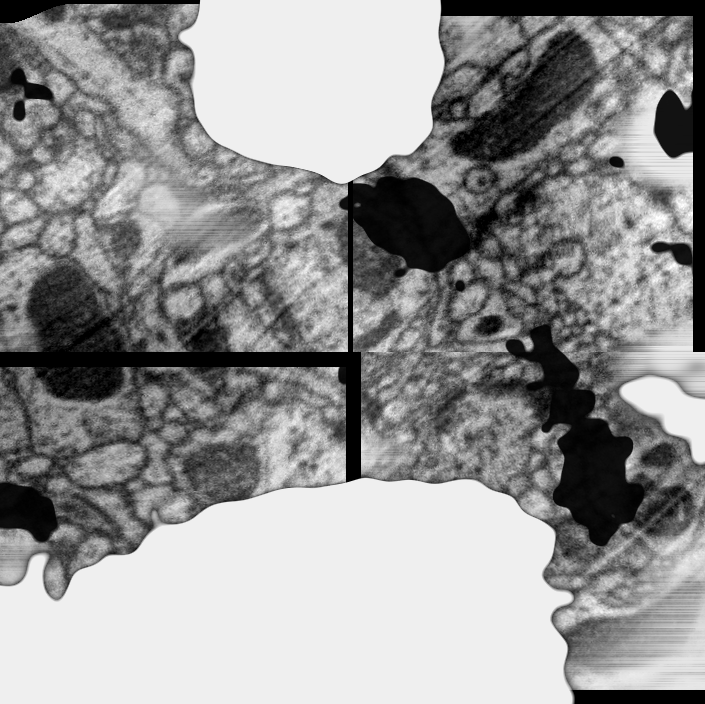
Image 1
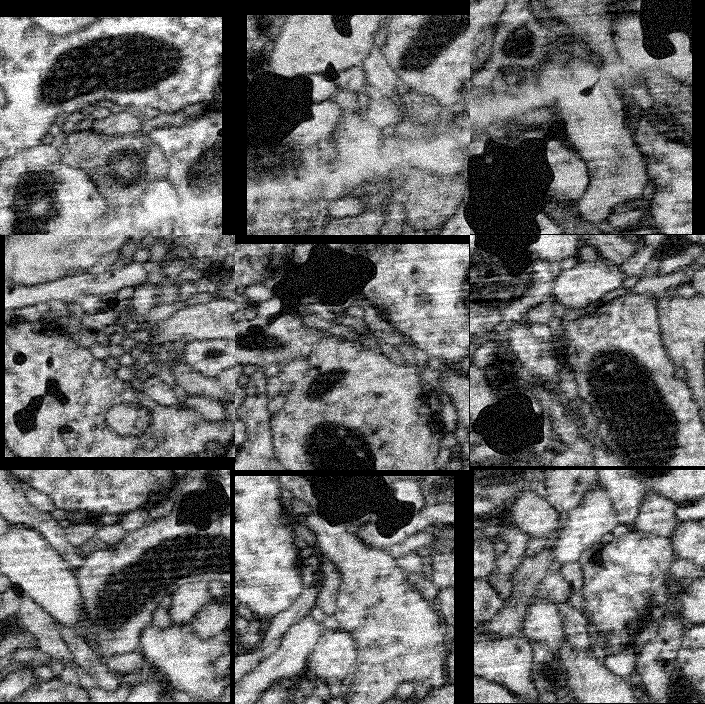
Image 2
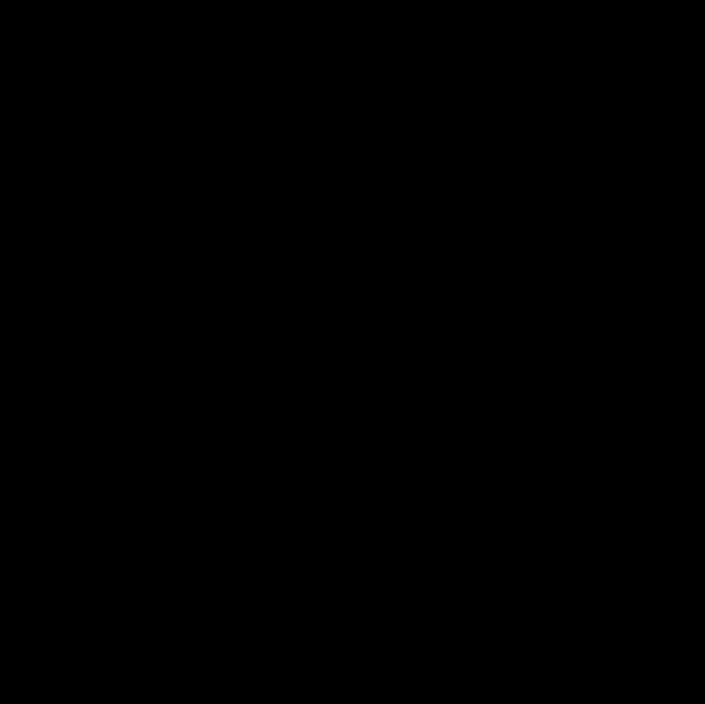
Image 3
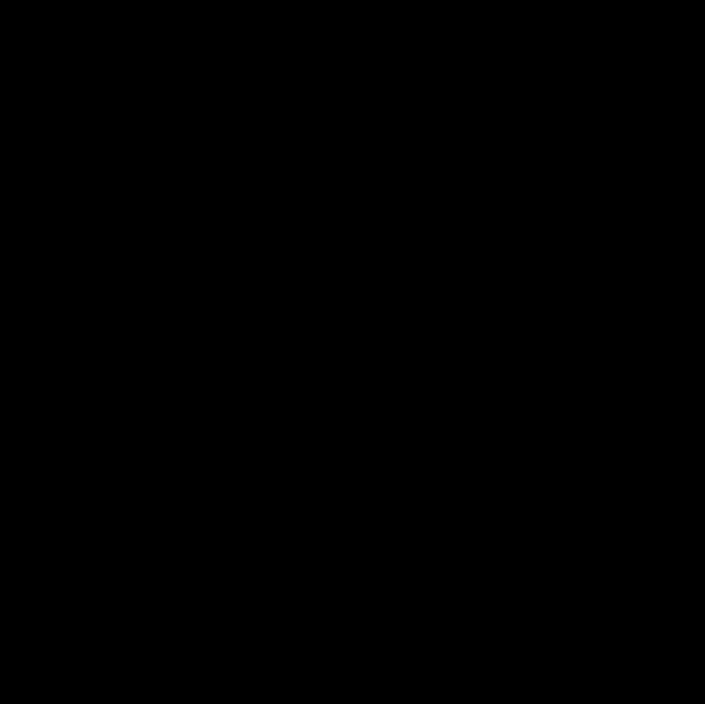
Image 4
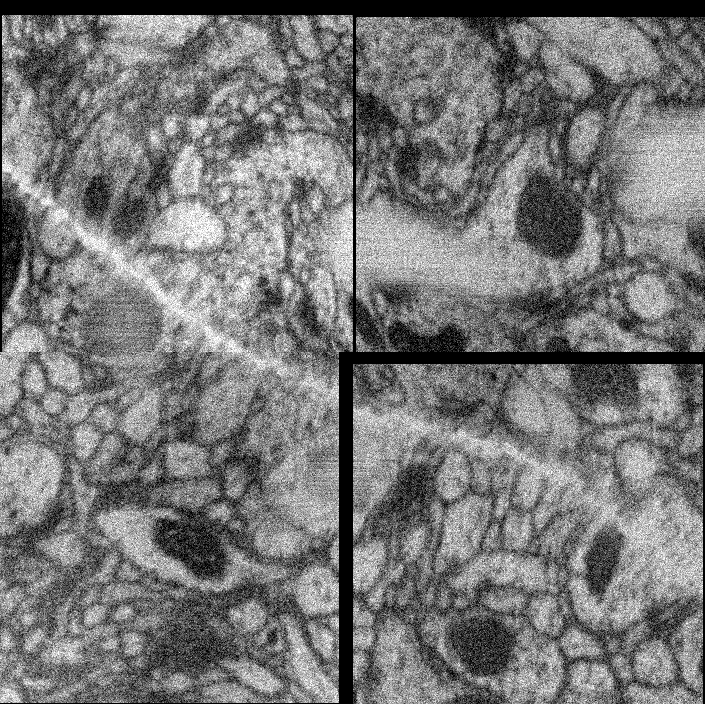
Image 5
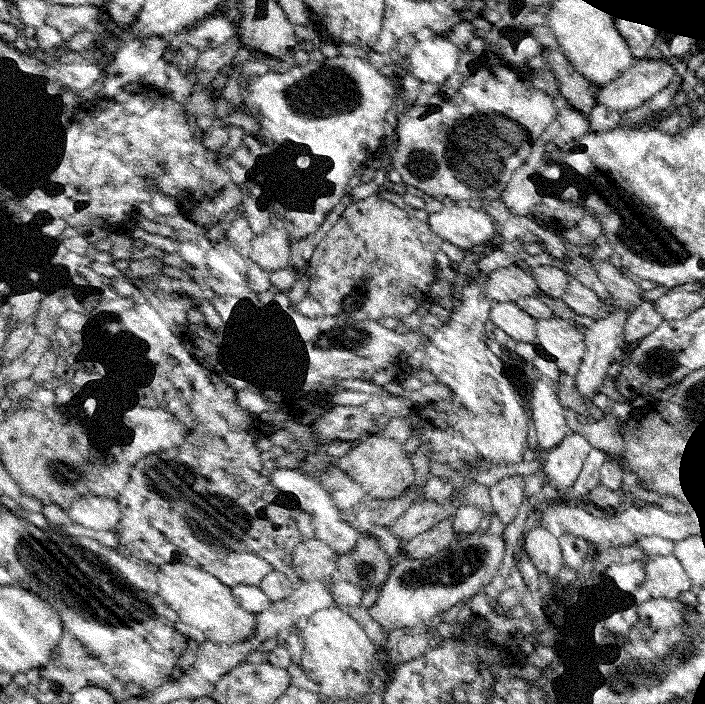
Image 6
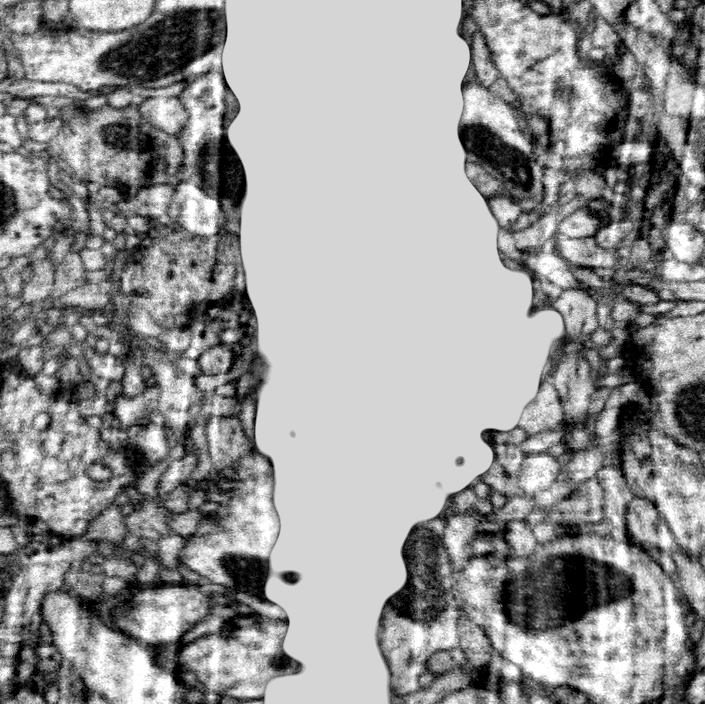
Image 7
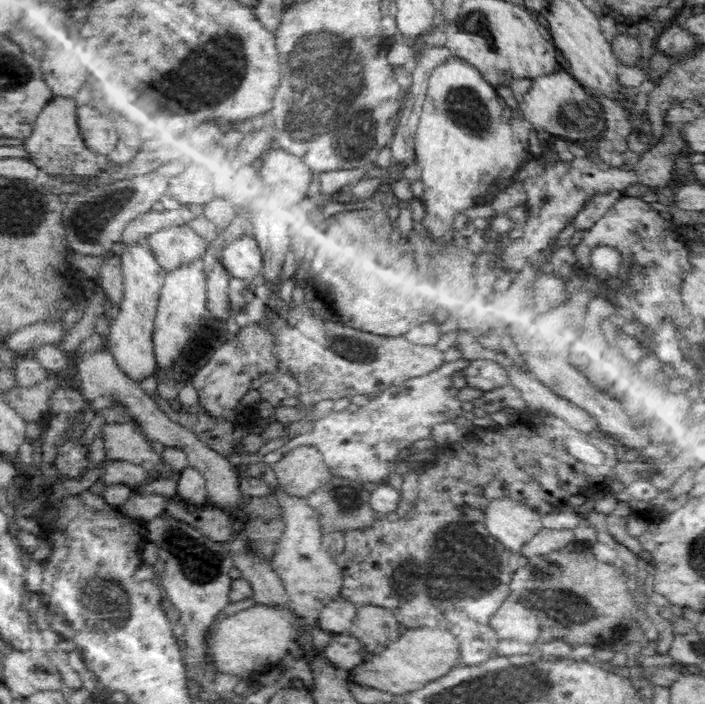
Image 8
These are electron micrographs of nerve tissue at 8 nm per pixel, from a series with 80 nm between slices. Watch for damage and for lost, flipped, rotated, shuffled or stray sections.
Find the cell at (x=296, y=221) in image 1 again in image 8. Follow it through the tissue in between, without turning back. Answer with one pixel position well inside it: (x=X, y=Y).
(x=290, y=177)

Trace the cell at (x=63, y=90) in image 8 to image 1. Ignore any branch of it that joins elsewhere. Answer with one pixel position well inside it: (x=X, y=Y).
(x=58, y=239)

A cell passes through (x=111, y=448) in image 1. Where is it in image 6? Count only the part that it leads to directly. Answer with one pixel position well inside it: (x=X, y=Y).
(x=547, y=413)

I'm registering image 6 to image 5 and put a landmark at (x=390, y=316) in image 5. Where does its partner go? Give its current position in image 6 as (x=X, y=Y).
(x=324, y=306)

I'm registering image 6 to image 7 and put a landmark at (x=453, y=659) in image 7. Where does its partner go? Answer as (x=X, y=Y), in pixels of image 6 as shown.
(x=563, y=93)

